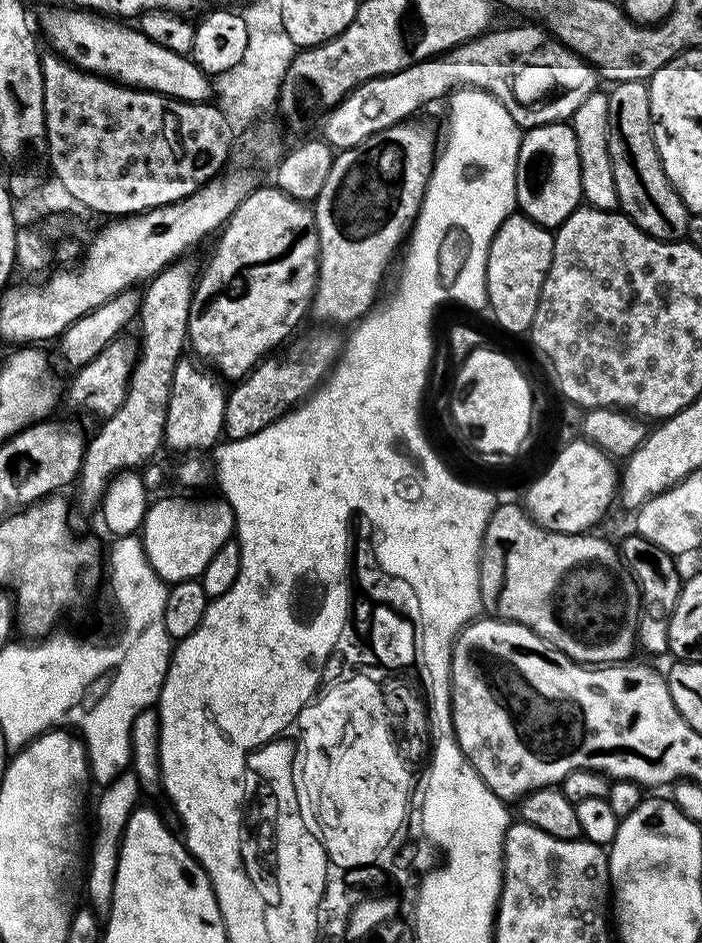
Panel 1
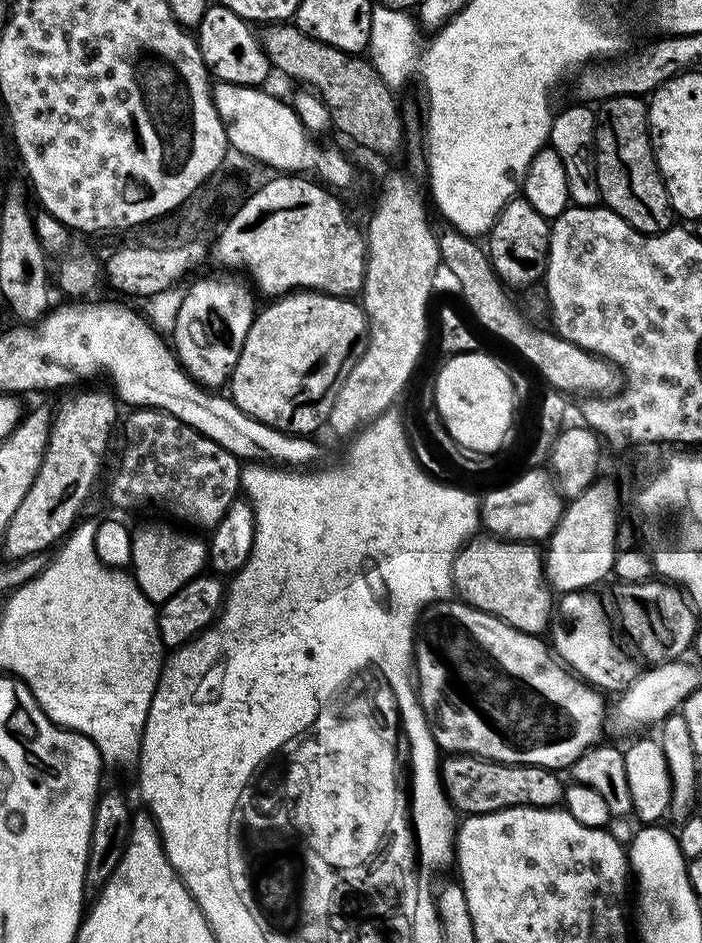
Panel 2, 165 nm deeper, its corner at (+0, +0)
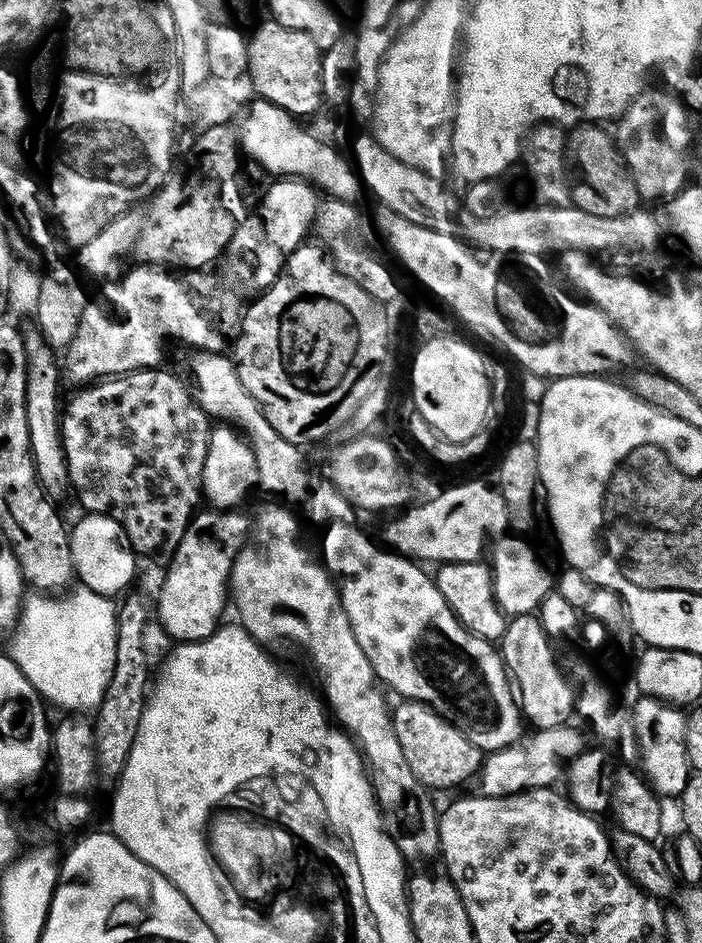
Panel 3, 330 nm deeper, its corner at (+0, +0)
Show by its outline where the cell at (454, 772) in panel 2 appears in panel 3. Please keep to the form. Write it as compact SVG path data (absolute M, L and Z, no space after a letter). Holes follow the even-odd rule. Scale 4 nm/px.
M404 700L391 713L392 728L396 731L398 746L402 746L402 754L406 758L406 766L410 766L414 778L422 782L429 790L435 788L456 788L481 771L485 761L485 753L457 724L450 723L447 718L437 714L429 704L417 700Z

